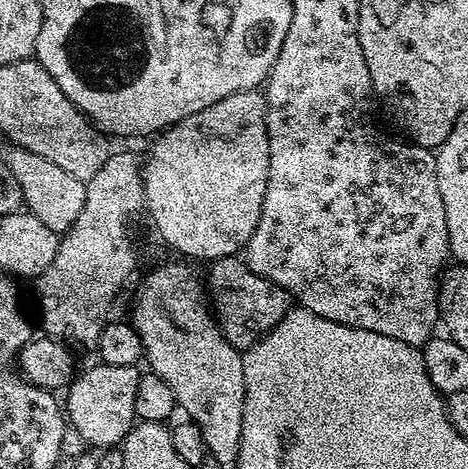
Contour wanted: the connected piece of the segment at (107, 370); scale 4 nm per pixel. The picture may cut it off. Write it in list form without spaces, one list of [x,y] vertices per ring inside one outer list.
[[[101,362],[87,372],[79,371],[71,379],[64,395],[64,416],[69,427],[78,432],[87,445],[109,450],[121,445],[136,423],[136,386],[140,375],[135,365],[112,366]]]

